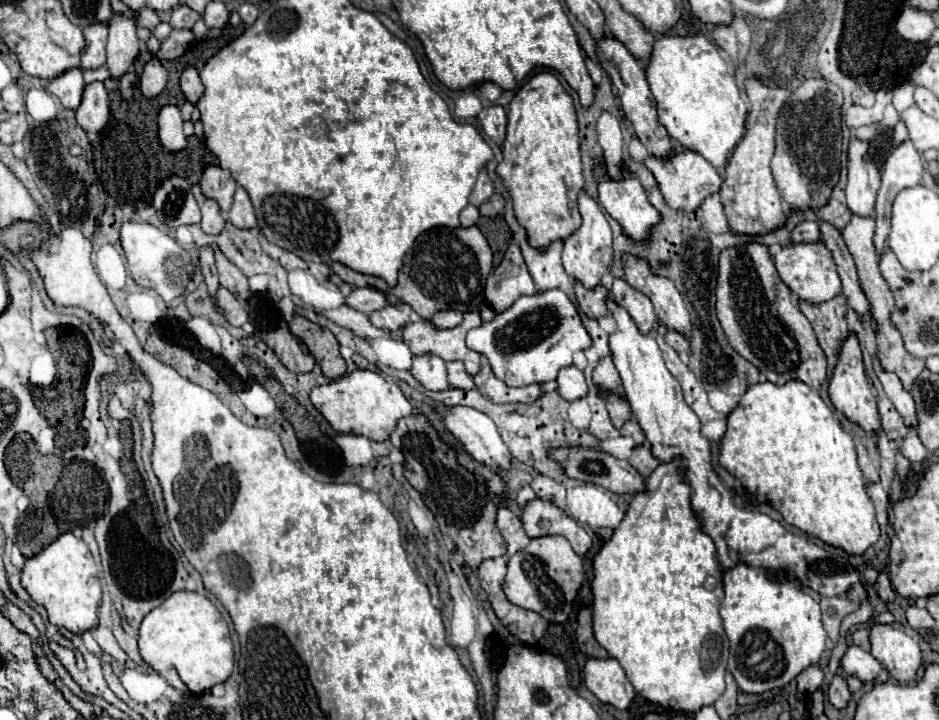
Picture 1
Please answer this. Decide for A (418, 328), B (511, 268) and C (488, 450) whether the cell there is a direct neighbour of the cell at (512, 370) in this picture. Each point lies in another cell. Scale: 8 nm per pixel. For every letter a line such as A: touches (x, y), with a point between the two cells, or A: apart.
A: touches (466, 343)
B: touches (515, 300)
C: apart

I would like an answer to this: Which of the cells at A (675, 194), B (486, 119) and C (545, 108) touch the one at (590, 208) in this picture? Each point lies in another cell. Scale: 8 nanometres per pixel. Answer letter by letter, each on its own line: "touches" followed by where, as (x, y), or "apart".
A: apart
B: apart
C: touches (580, 216)

